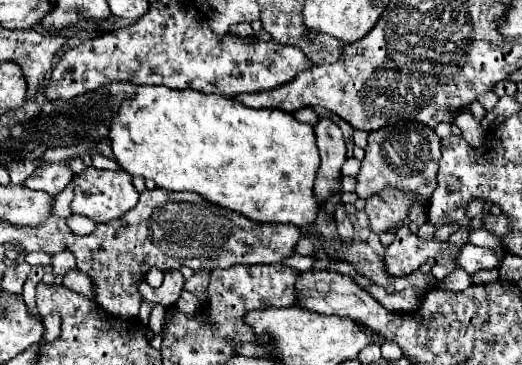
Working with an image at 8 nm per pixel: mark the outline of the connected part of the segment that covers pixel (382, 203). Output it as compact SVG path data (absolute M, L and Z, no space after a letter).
M388 187L388 191L380 191L380 195L372 195L366 201L366 213L370 217L370 227L376 233L396 227L402 219L406 219L412 207L412 195L400 191L398 187Z

